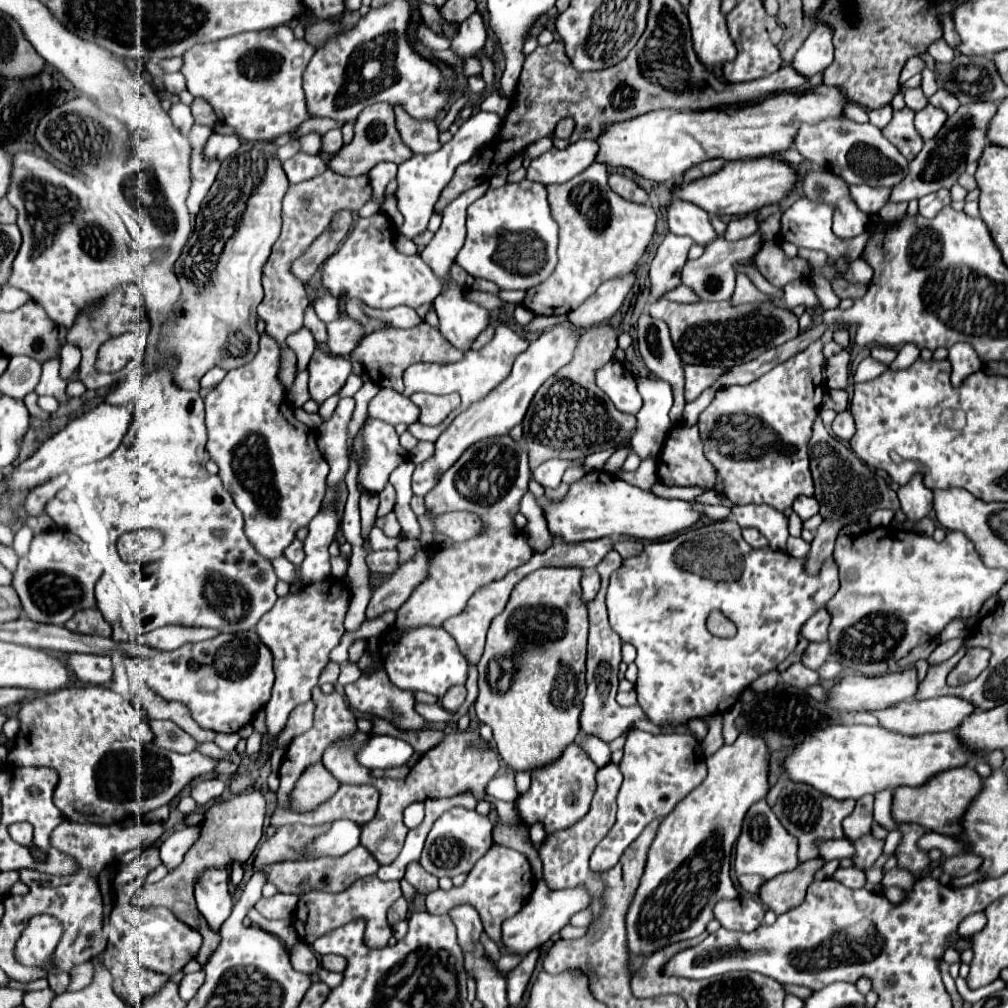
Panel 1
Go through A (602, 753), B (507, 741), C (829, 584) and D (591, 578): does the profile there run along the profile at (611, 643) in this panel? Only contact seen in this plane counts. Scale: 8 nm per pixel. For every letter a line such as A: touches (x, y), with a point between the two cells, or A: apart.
A: touches (595, 736)
B: touches (585, 666)
C: touches (606, 606)
D: touches (599, 587)

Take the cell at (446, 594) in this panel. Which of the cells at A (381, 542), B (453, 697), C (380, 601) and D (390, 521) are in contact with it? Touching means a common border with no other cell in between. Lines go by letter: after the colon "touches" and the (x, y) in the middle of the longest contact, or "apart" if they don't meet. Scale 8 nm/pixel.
A: apart
B: apart
C: touches (420, 582)
D: apart

